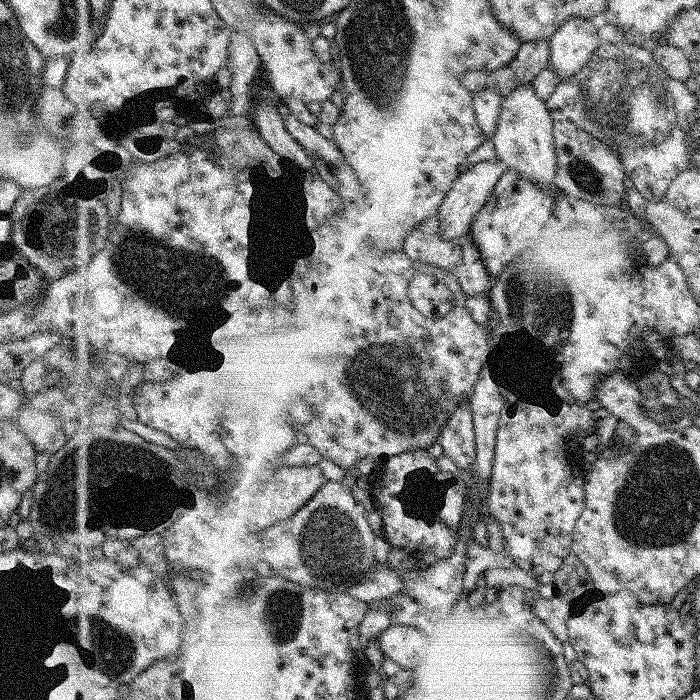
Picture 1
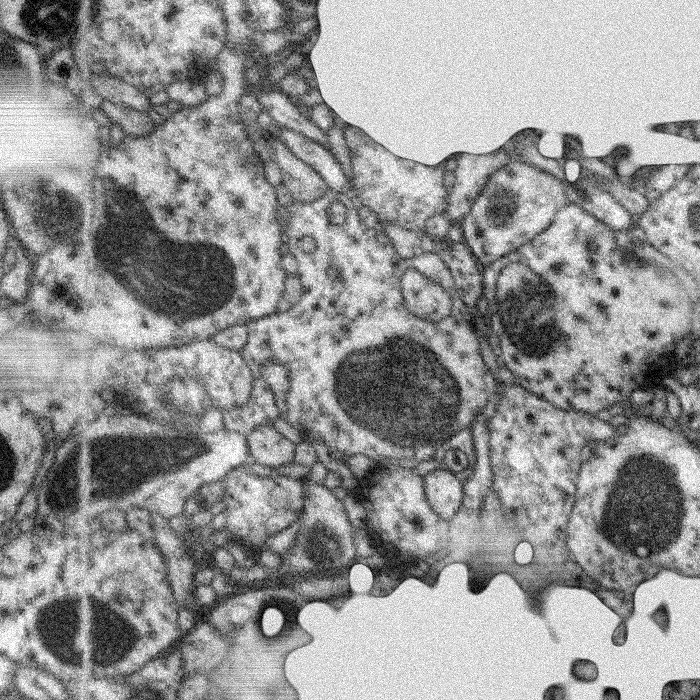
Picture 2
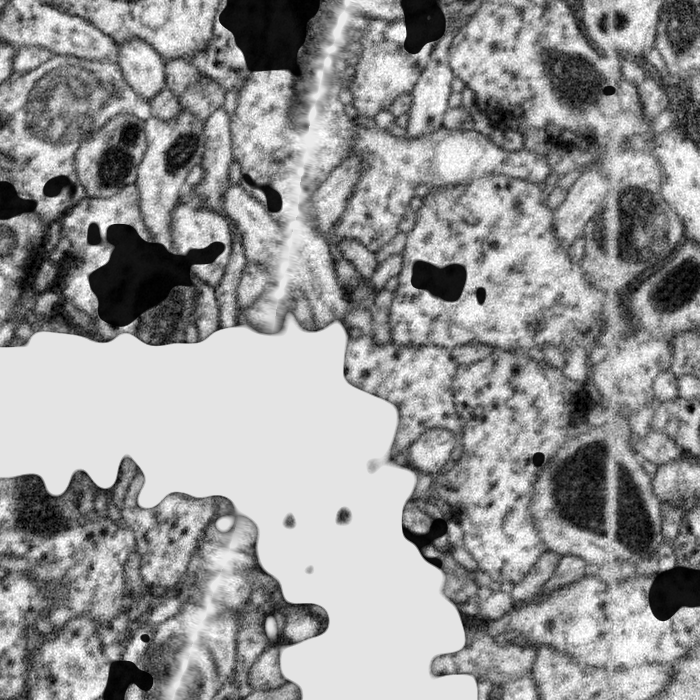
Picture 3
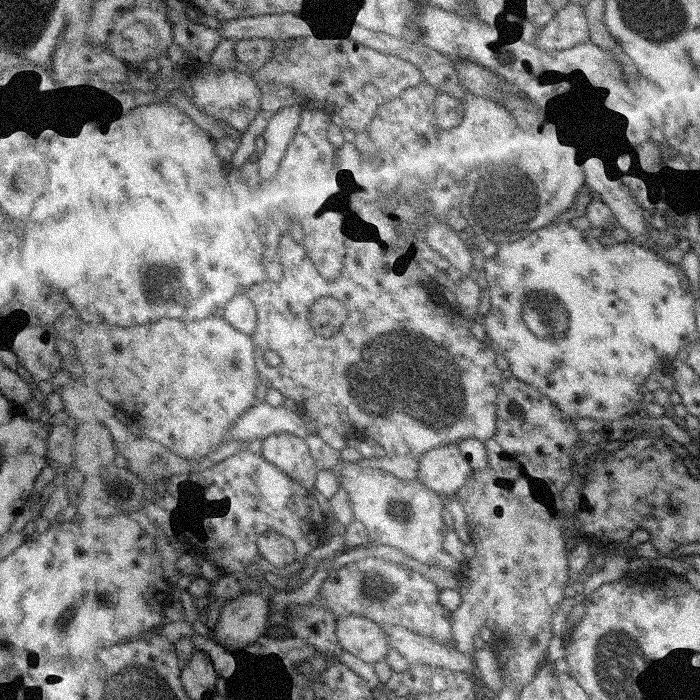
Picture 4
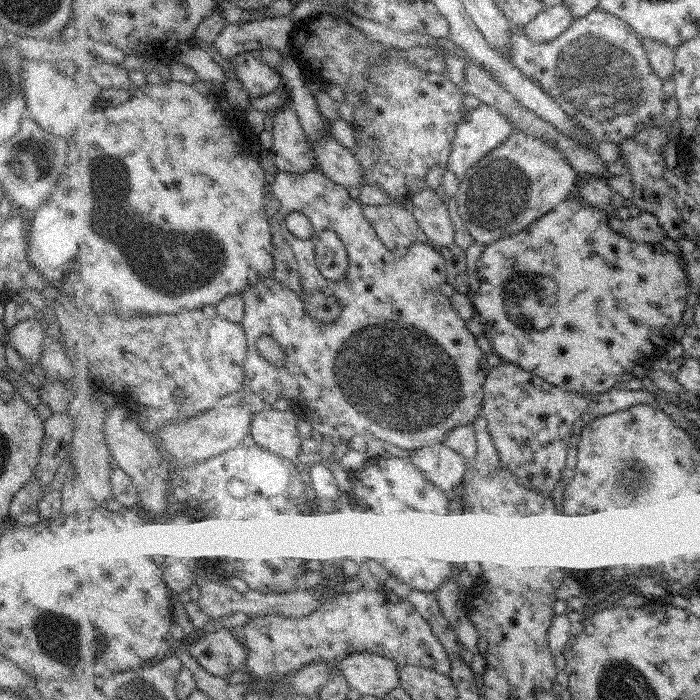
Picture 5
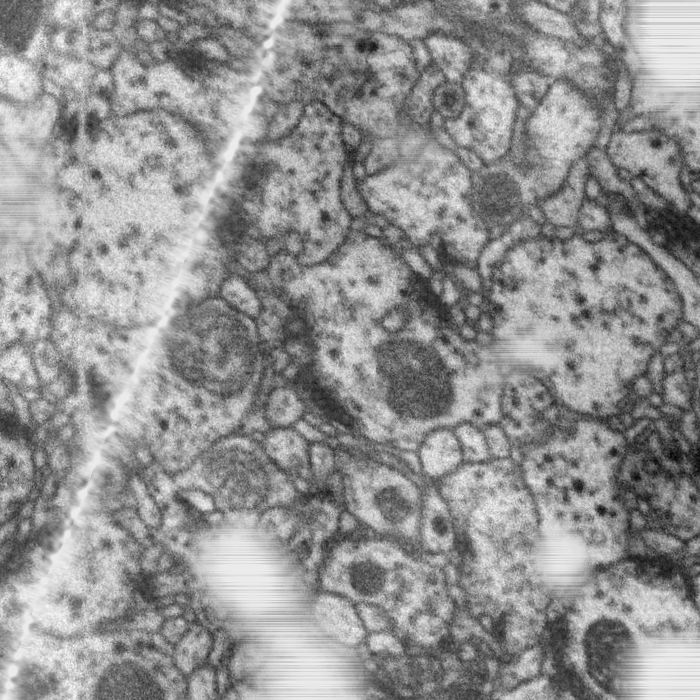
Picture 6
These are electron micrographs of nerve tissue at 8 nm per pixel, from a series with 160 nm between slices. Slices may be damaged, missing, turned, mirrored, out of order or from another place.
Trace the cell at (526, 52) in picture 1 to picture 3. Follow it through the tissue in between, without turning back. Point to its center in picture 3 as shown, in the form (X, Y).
(196, 95)

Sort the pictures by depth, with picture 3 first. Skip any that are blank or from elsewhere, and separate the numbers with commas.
3, 1, 2, 5, 4, 6

